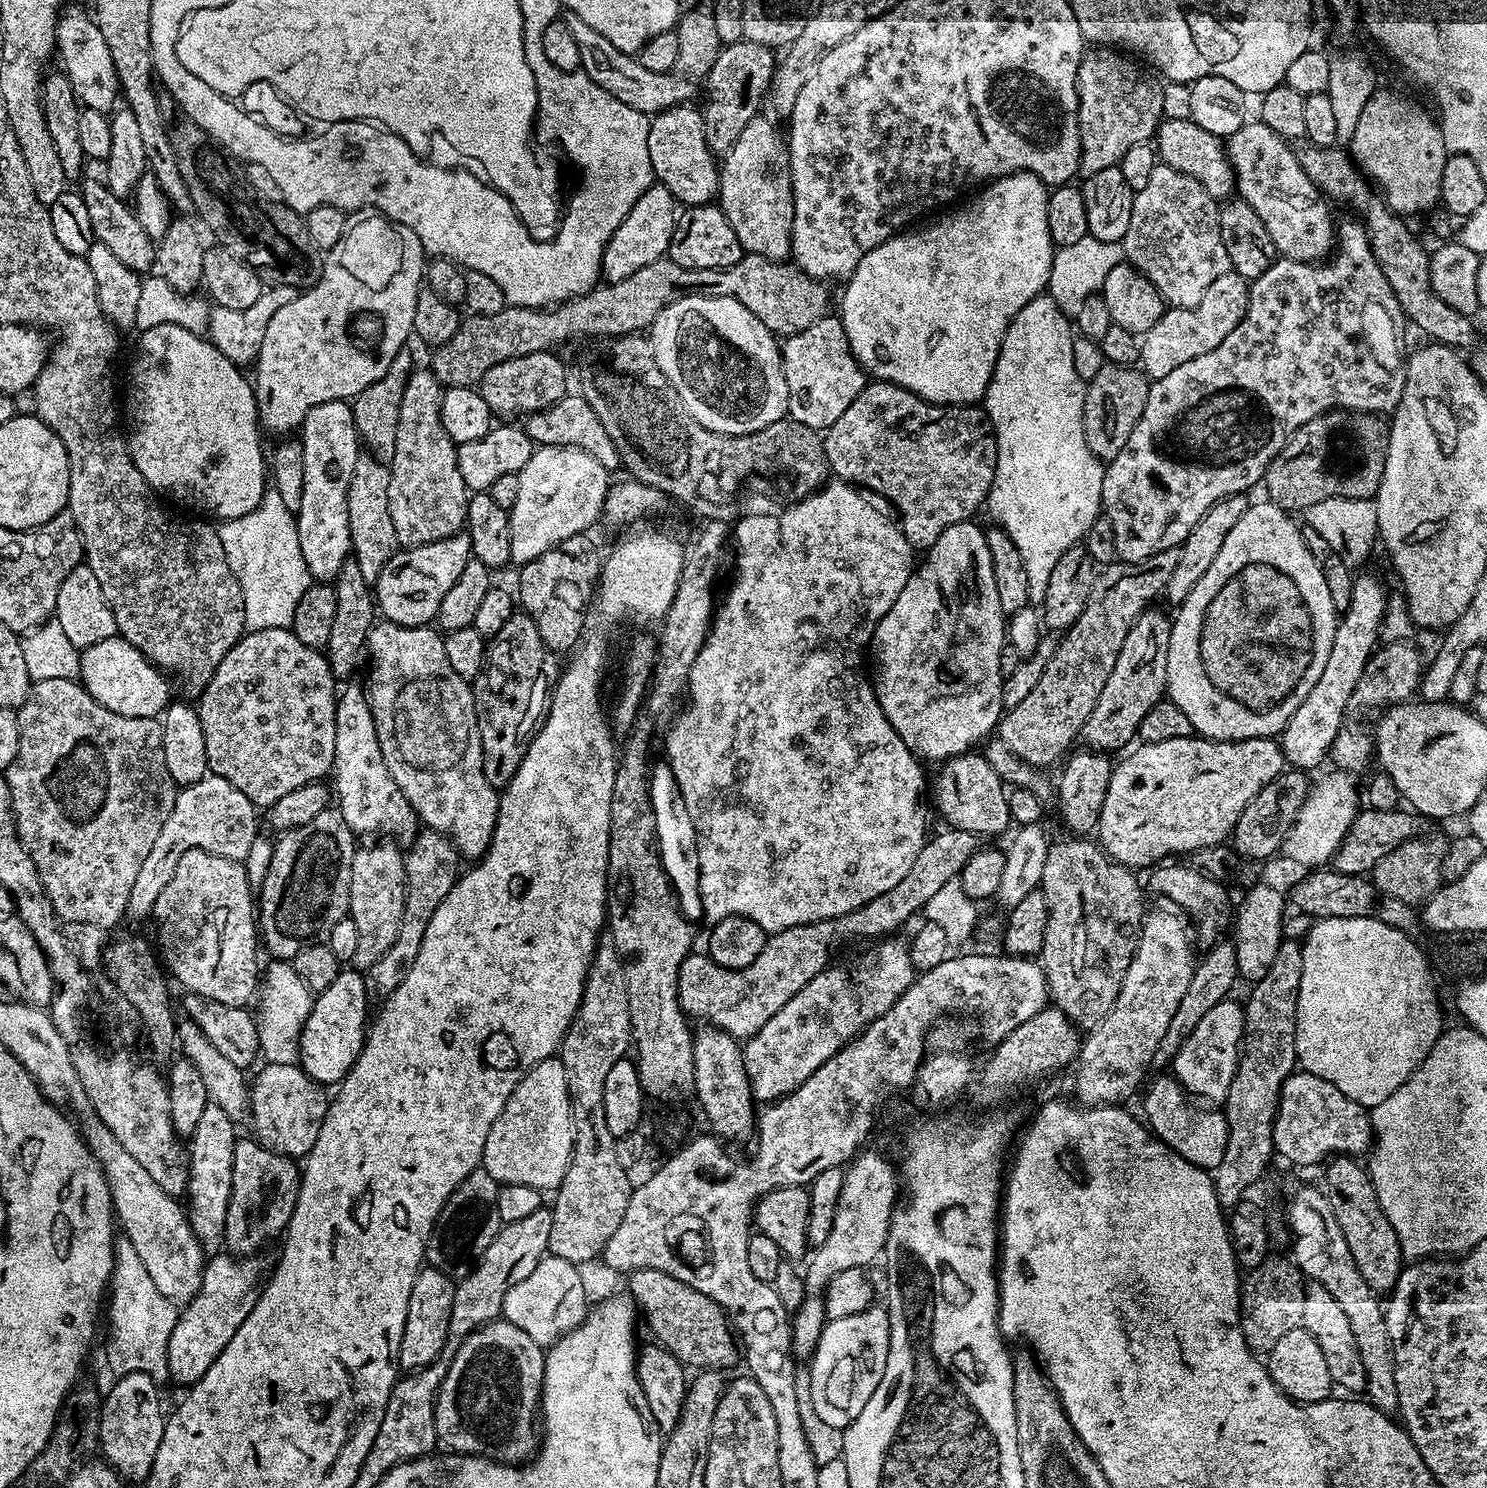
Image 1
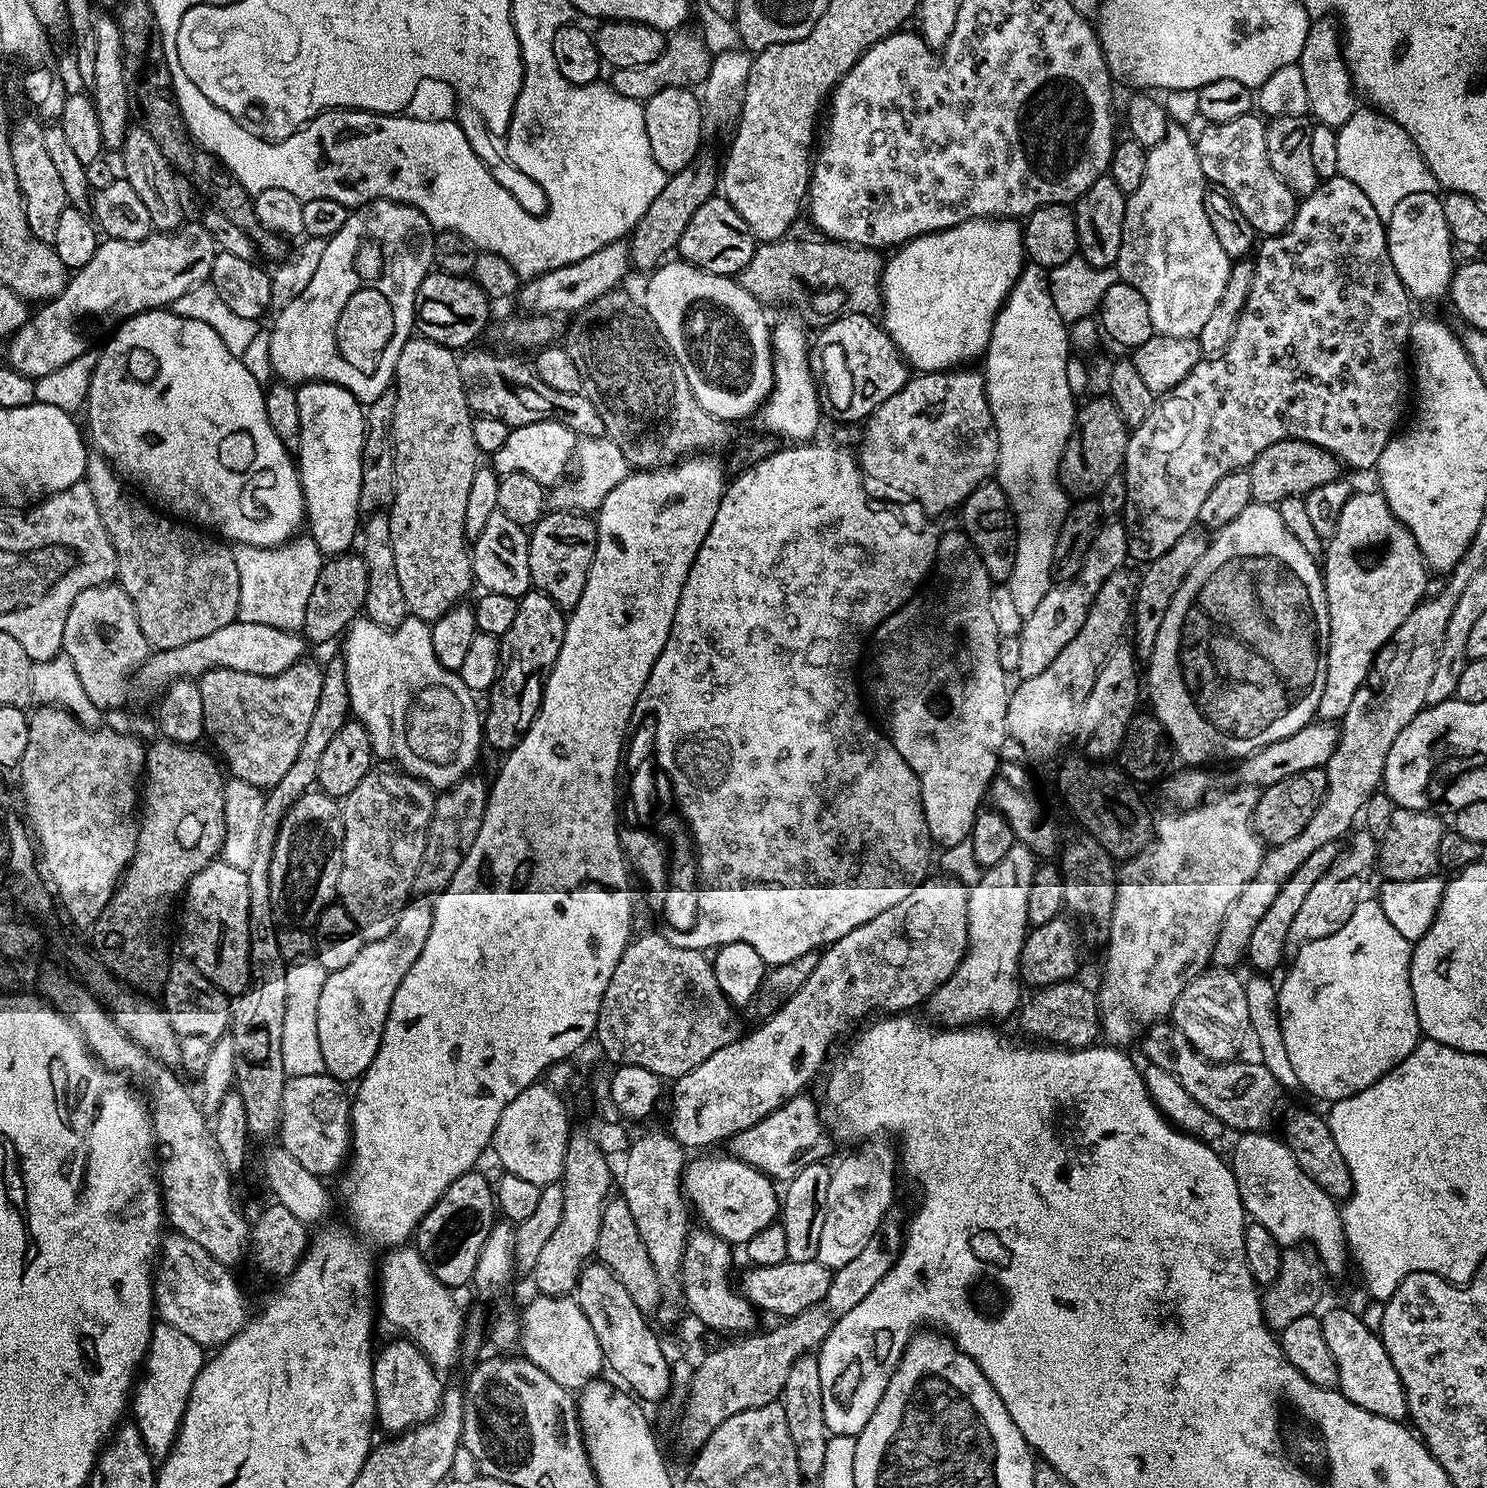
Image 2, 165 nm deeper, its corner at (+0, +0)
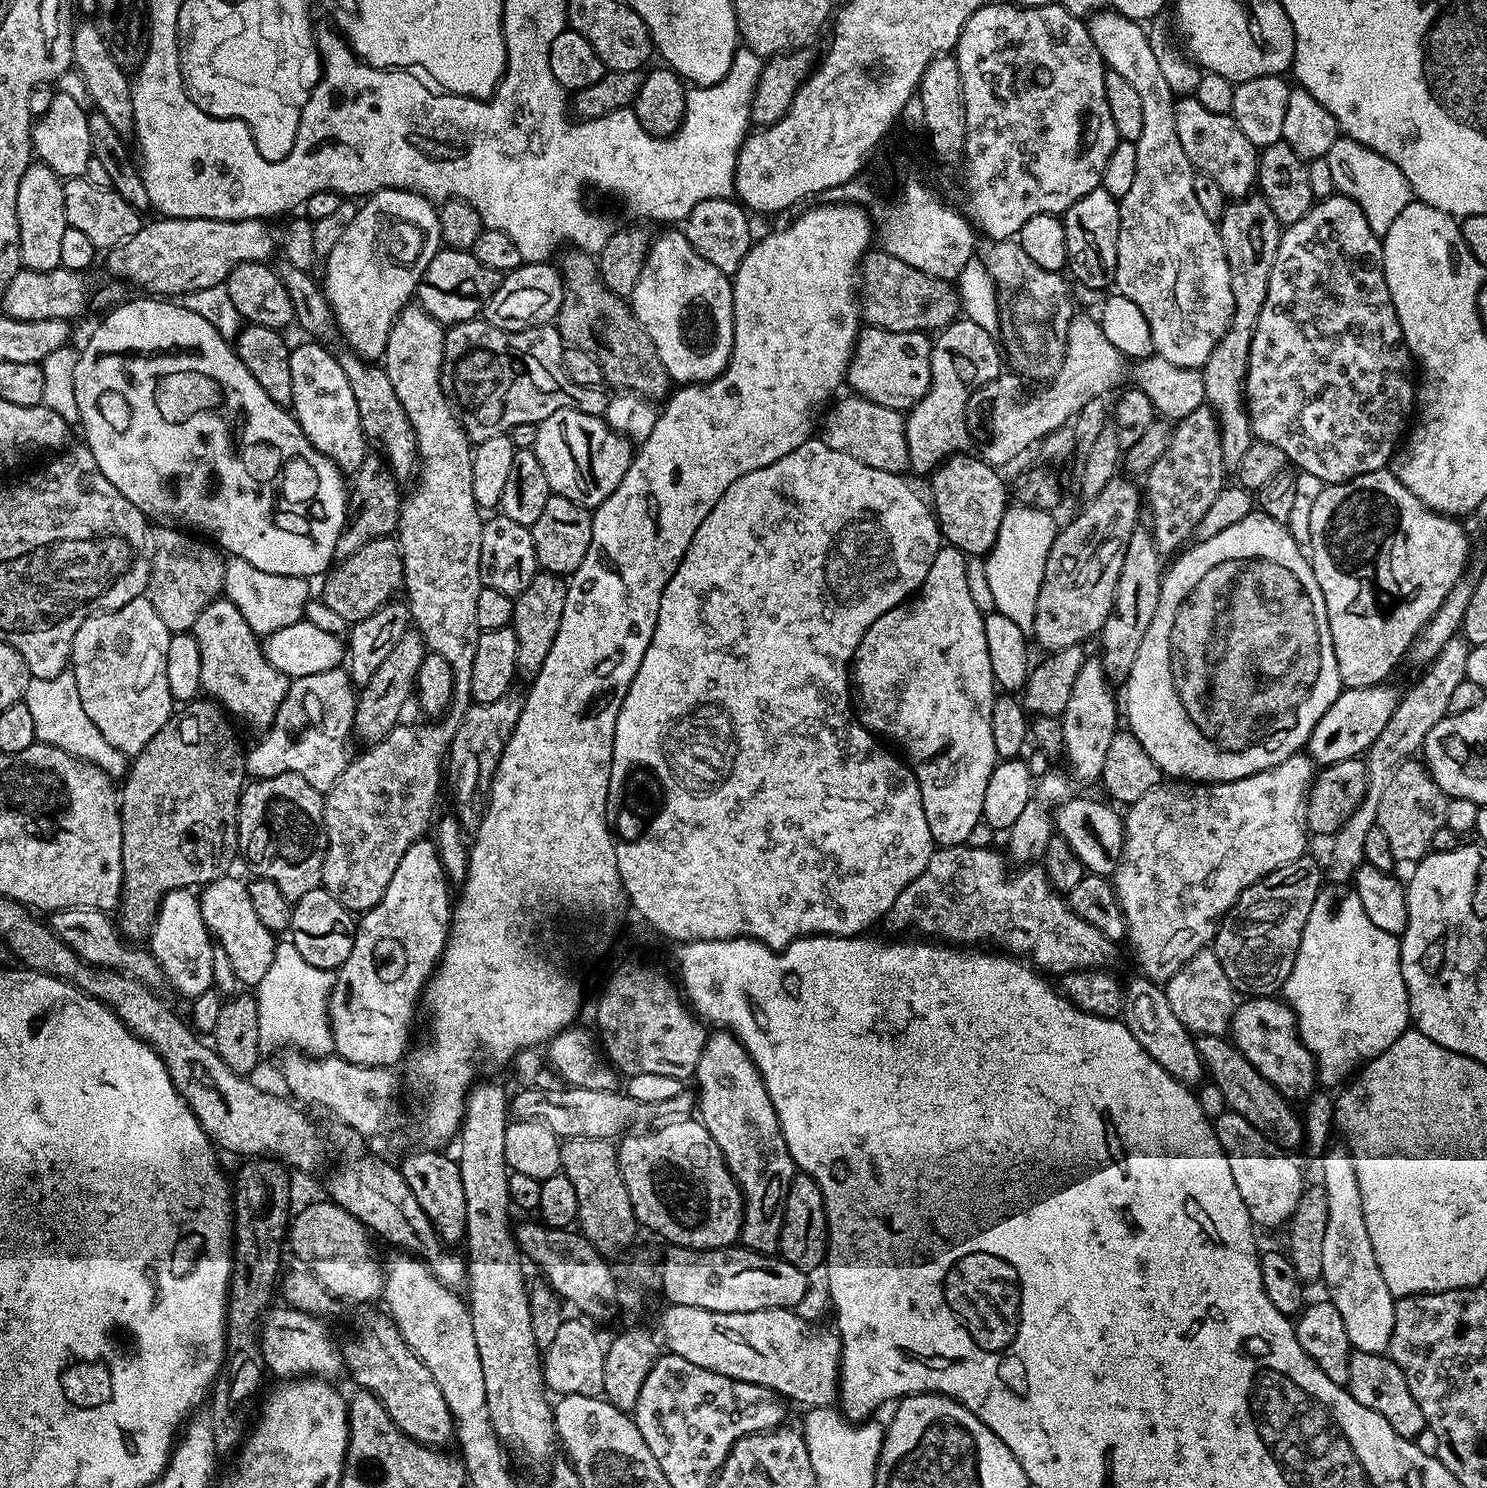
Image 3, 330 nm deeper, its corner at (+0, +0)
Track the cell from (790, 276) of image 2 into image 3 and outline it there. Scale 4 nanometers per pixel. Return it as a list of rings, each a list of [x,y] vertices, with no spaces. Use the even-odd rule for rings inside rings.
[[[881,250],[865,252],[858,265],[858,303],[865,325],[891,332],[936,334],[962,312],[960,293],[953,281],[927,276]]]

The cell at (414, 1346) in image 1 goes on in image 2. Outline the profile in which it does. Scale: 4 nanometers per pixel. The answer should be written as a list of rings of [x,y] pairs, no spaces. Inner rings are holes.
[[[396,1338],[392,1340],[384,1349],[375,1353],[372,1361],[372,1377],[374,1378],[374,1398],[376,1399],[376,1419],[379,1427],[385,1428],[388,1434],[399,1434],[412,1428],[415,1424],[424,1424],[438,1410],[442,1402],[442,1394],[446,1387],[445,1381],[440,1381],[441,1373],[422,1354],[422,1350],[417,1344],[412,1343],[407,1338]]]

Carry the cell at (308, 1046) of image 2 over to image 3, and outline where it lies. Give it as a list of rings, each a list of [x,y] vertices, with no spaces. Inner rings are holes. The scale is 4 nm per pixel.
[[[281,939],[274,950],[274,962],[270,962],[270,970],[266,970],[262,982],[254,988],[261,1049],[295,1050],[313,1058],[333,1055],[334,1038],[328,1017],[328,999],[332,997],[333,979],[329,969],[310,966],[310,962],[298,954],[291,939]]]

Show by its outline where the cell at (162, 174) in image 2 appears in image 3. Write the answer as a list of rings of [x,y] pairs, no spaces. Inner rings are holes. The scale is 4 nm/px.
[[[77,23],[73,27],[72,62],[75,71],[80,74],[85,83],[89,101],[94,105],[95,111],[104,115],[106,122],[110,122],[110,126],[114,126],[114,130],[118,130],[120,136],[131,137],[134,126],[134,104],[130,76],[125,69],[118,66],[118,62],[114,62],[100,29],[95,23]]]

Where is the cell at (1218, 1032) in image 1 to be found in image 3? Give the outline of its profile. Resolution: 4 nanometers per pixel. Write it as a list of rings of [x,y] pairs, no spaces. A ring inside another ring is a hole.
[[[1207,947],[1199,951],[1188,963],[1184,963],[1181,970],[1163,985],[1166,998],[1170,1002],[1170,1010],[1182,1026],[1186,1026],[1189,1032],[1196,1036],[1224,1036],[1232,1027],[1232,1015],[1236,1012],[1238,1003],[1238,992],[1233,988],[1230,978],[1226,977],[1226,972],[1218,962],[1217,954]]]

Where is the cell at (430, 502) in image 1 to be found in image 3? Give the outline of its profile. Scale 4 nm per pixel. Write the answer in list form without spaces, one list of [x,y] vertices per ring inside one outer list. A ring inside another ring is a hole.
[[[409,303],[398,314],[390,338],[386,338],[382,367],[414,430],[416,454],[420,459],[416,485],[400,505],[398,529],[408,615],[415,631],[424,639],[425,649],[444,658],[453,668],[450,712],[459,718],[473,703],[470,677],[481,633],[477,603],[482,587],[480,555],[484,525],[481,509],[476,507],[474,498],[474,444],[464,433],[460,417],[440,384],[445,331],[445,325],[436,321],[419,303]]]

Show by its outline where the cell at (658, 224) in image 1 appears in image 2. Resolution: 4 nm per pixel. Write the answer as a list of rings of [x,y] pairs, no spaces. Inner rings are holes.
[[[615,240],[602,250],[594,250],[594,254],[586,254],[573,264],[567,264],[561,268],[550,270],[541,276],[525,279],[520,285],[520,291],[514,297],[521,313],[529,316],[551,316],[556,312],[568,312],[575,314],[581,312],[590,302],[602,298],[602,294],[615,292],[621,287],[624,275],[632,268],[632,256],[628,253],[628,246],[624,240]]]

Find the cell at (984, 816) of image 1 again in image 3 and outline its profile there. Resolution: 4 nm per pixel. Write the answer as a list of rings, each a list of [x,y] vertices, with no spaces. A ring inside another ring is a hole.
[[[1079,794],[1069,796],[1054,809],[1054,828],[1070,850],[1078,854],[1085,870],[1094,876],[1111,877],[1120,865],[1120,855],[1124,849],[1124,821],[1111,803],[1101,800],[1091,800]]]

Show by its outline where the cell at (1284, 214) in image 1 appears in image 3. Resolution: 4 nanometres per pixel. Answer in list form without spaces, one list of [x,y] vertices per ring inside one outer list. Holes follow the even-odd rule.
[[[1195,95],[1181,96],[1174,110],[1174,122],[1178,125],[1178,138],[1186,158],[1190,158],[1197,173],[1214,178],[1222,186],[1225,197],[1243,198],[1253,191],[1256,184],[1258,149],[1238,130],[1236,119],[1231,114],[1214,114],[1198,102]]]

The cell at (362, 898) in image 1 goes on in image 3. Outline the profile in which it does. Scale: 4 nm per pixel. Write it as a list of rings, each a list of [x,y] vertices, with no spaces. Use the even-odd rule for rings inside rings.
[[[436,722],[433,728],[404,728],[398,726],[382,738],[382,742],[373,744],[364,750],[360,757],[349,759],[344,772],[324,796],[324,833],[328,839],[326,858],[322,862],[321,885],[342,906],[353,914],[370,911],[378,902],[382,902],[382,894],[386,894],[386,886],[390,886],[390,878],[394,878],[394,870],[398,862],[402,862],[402,854],[410,850],[416,840],[425,835],[424,832],[433,823],[432,811],[436,808],[436,787],[440,784],[440,768],[445,767],[446,757],[452,743],[452,732]]]

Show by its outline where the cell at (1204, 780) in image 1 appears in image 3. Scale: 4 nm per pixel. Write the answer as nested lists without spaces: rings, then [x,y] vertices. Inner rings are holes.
[[[1391,683],[1376,684],[1372,688],[1344,688],[1340,697],[1318,718],[1314,730],[1306,745],[1307,755],[1313,765],[1327,766],[1343,760],[1354,760],[1363,757],[1368,747],[1382,734],[1386,722],[1390,722],[1390,714],[1398,706],[1402,695],[1398,687],[1391,688]]]

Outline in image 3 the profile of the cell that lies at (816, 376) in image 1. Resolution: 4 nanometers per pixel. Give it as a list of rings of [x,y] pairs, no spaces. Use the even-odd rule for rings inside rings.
[[[865,327],[856,337],[848,363],[847,387],[855,395],[897,410],[913,408],[932,381],[932,340],[922,332],[891,332]]]

